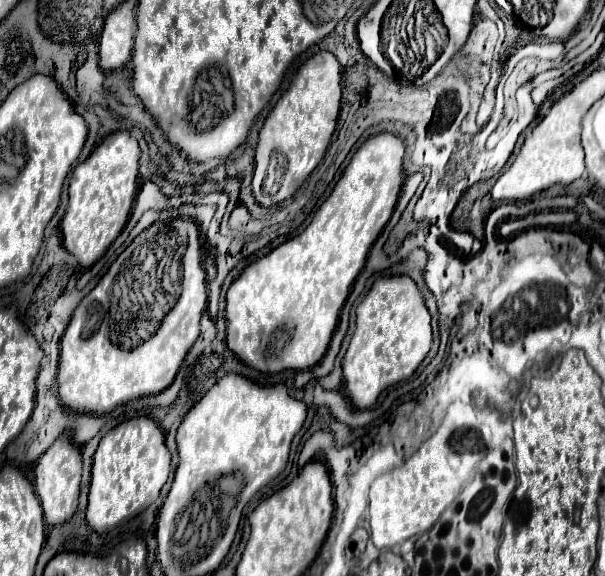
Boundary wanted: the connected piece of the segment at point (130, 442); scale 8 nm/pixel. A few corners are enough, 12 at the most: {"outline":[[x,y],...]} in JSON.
{"outline":[[150,417],[94,455],[88,525],[106,533],[158,499],[170,451]]}

